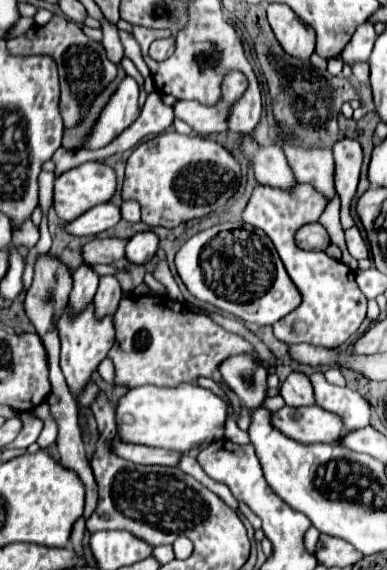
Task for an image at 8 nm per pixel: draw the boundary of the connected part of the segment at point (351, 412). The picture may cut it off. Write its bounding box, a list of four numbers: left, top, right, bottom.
[311,372,371,432]

